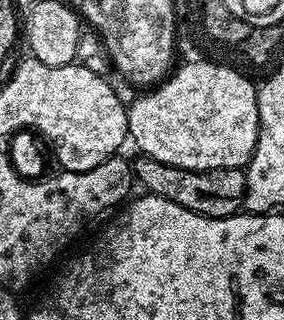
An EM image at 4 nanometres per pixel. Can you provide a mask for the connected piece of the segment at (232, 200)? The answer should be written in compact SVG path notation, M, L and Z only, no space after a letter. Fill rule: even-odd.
M139 157L139 160L134 160L133 175L144 192L165 197L193 213L214 219L240 214L247 198L247 173L241 167L227 167L224 171L190 171L165 165L156 159Z

